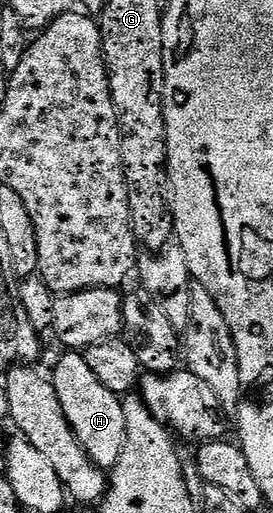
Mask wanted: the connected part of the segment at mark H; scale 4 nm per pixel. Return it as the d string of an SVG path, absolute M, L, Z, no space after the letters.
M77 351L65 353L57 361L51 372L51 380L59 395L59 403L63 403L63 415L67 415L67 423L75 431L83 451L87 453L94 465L109 471L119 459L125 442L125 424L123 423L122 398L108 390L104 383L96 378L84 356Z

